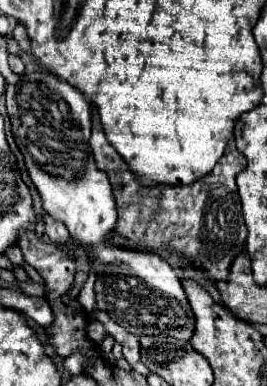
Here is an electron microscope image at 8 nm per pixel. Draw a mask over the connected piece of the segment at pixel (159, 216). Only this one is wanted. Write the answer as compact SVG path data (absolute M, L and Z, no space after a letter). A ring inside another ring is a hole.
M91 105L91 149L97 167L109 175L117 201L117 233L131 239L131 247L155 251L165 247L177 255L193 261L193 265L207 275L207 279L227 279L231 261L243 251L247 227L241 215L241 201L235 185L235 177L245 169L245 155L235 147L227 147L219 163L211 173L197 179L191 185L151 185L145 187L141 179L125 165L121 155L109 145L105 131L101 129L101 119L97 117L97 107Z

